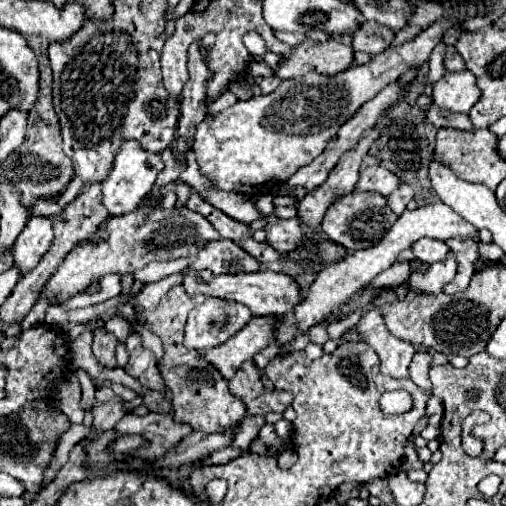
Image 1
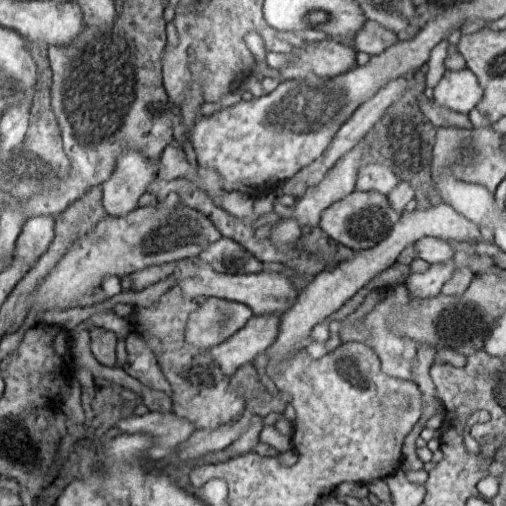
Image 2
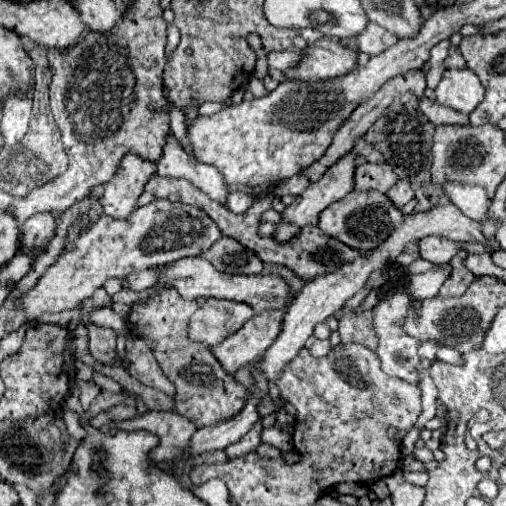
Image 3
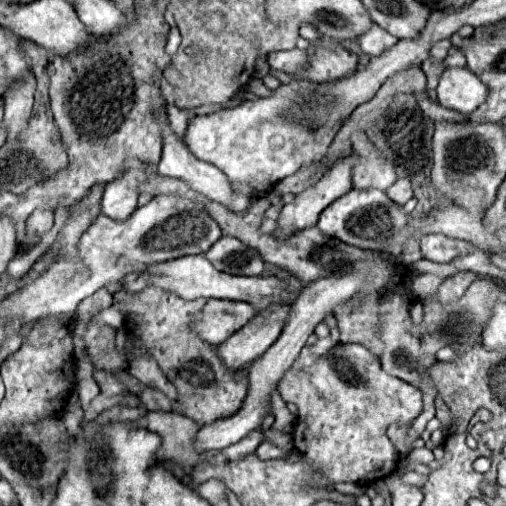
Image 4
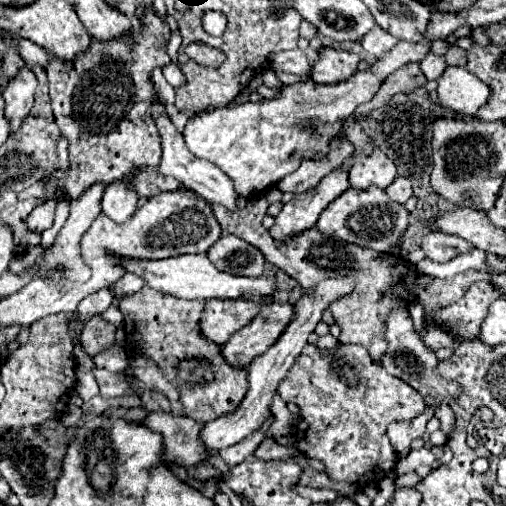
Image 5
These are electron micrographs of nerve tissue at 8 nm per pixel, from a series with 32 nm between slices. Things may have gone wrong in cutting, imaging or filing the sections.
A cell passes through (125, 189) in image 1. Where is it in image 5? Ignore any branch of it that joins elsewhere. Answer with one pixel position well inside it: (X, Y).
(120, 202)

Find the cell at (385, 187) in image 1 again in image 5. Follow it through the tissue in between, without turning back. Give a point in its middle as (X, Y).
(375, 170)

